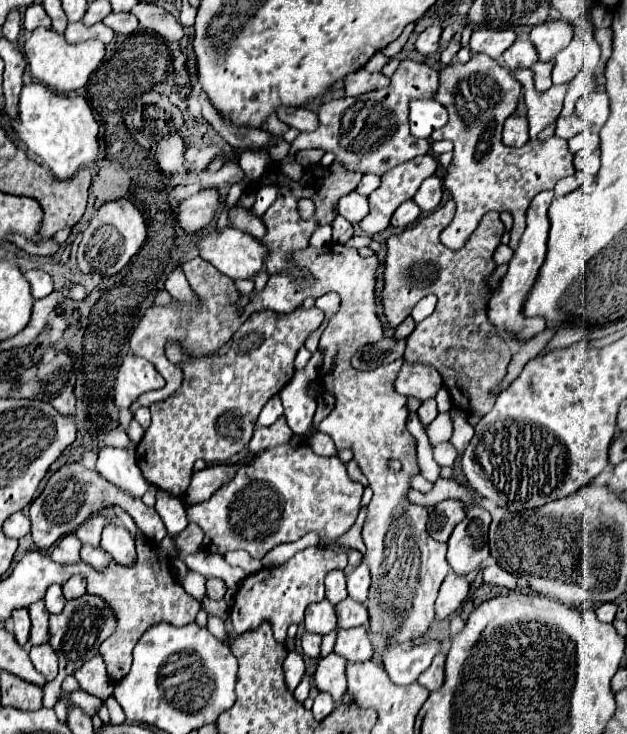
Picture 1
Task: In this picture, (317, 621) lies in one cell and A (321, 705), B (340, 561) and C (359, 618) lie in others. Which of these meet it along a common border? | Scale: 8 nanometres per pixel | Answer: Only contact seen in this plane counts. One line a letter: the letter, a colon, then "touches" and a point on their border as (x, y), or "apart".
A: apart
B: touches (308, 605)
C: touches (336, 616)

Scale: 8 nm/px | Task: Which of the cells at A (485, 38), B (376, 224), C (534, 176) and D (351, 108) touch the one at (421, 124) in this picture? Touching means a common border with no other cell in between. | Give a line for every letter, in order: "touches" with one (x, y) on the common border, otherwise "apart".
A: apart
B: apart
C: touches (447, 116)
D: touches (407, 118)

